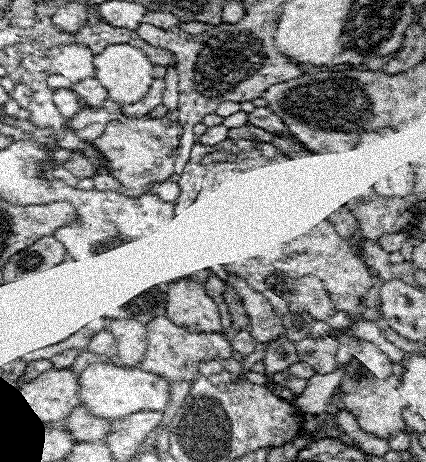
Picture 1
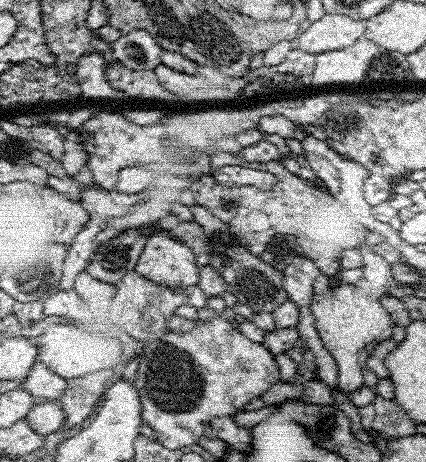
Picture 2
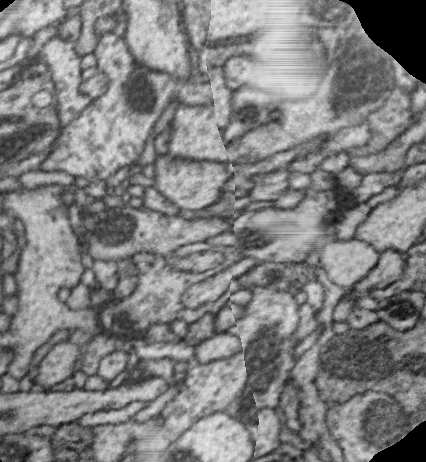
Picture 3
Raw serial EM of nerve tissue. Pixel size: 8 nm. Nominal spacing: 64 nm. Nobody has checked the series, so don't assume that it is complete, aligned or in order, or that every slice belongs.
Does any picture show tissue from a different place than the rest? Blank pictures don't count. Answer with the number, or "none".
none

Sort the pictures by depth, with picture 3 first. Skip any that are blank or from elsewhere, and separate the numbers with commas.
3, 2, 1

